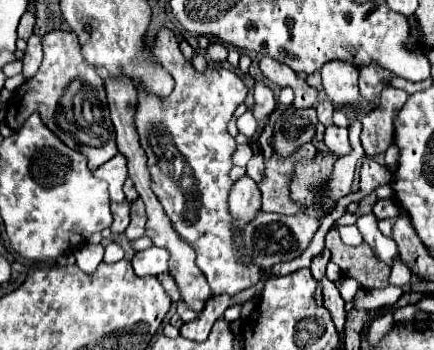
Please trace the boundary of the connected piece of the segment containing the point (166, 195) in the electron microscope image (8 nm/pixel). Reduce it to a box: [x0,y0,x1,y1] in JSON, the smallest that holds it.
[134,28,260,294]

